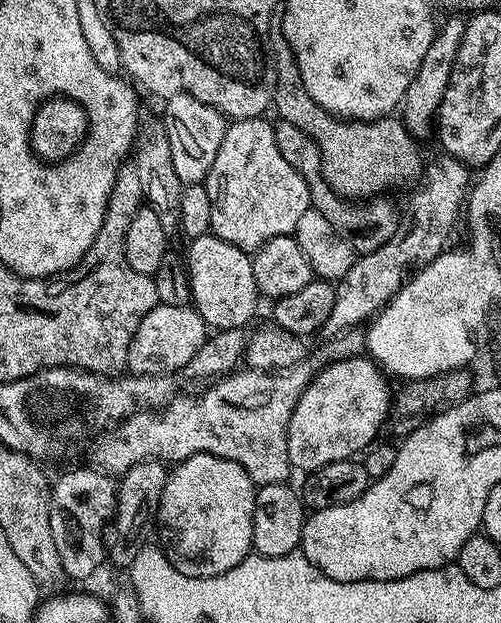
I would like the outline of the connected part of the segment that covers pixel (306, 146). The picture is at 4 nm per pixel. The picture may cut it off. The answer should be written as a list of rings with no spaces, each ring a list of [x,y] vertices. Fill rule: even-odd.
[[[282,120],[276,121],[274,128],[277,148],[281,148],[281,156],[285,156],[286,162],[292,168],[297,168],[297,172],[305,180],[313,209],[321,212],[321,216],[325,216],[325,220],[333,224],[337,233],[355,249],[356,255],[377,252],[377,248],[381,248],[381,244],[385,244],[385,240],[389,240],[389,236],[393,236],[393,232],[399,227],[401,214],[398,209],[395,211],[394,204],[389,200],[390,197],[376,196],[362,204],[341,197],[325,180],[321,152],[311,137],[301,128],[297,128],[297,124],[289,124]]]

